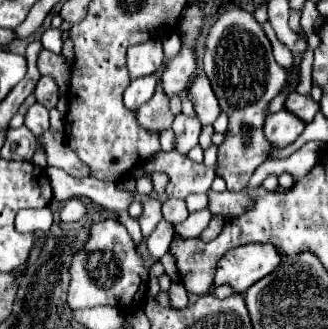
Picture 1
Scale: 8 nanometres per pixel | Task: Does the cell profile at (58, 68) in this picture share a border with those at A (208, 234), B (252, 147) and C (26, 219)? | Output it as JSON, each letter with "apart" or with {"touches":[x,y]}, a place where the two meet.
{"A":"apart","B":"apart","C":"apart"}

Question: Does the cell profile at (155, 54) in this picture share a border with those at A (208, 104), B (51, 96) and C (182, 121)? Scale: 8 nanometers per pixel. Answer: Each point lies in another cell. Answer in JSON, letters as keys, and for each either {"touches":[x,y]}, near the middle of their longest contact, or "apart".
{"A":"apart","B":"apart","C":"apart"}

